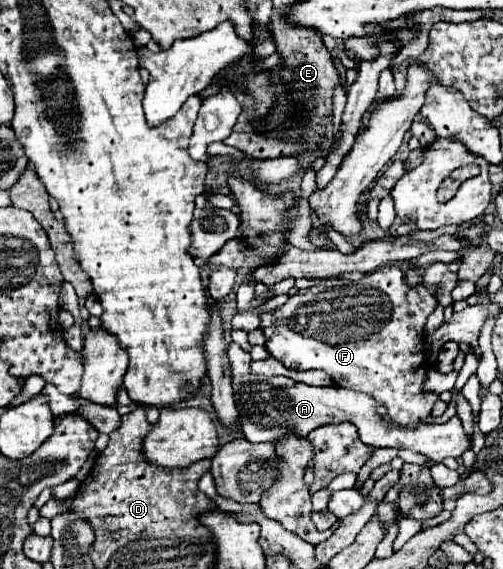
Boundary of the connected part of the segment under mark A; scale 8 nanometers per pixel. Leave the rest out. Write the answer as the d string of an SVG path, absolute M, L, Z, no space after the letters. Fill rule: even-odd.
M236 342L228 344L228 356L232 364L232 386L234 400L238 408L238 420L242 424L242 436L248 442L278 442L282 436L298 434L308 436L312 430L326 424L352 422L364 444L374 448L392 446L396 450L412 450L428 456L434 462L442 462L444 458L460 458L466 450L472 448L472 438L464 432L464 426L458 416L450 418L444 424L422 422L412 426L398 426L386 420L386 410L380 408L370 396L342 388L342 386L306 386L302 382L294 382L284 376L254 376L248 372L250 354L244 352Z

